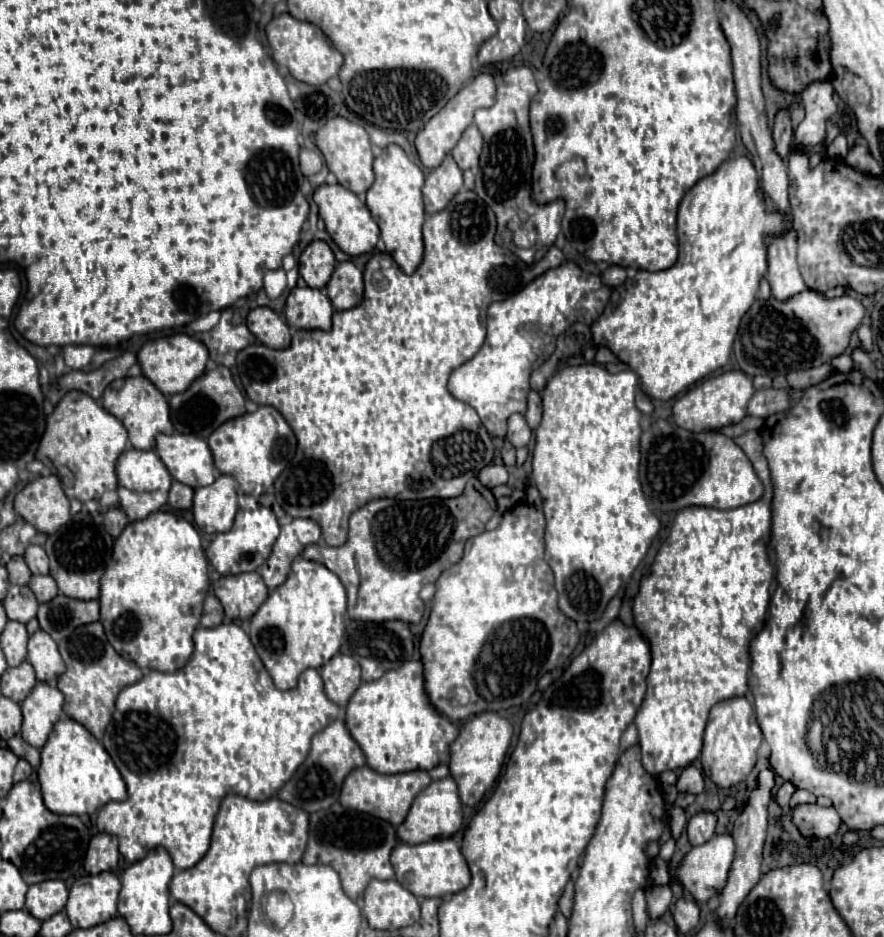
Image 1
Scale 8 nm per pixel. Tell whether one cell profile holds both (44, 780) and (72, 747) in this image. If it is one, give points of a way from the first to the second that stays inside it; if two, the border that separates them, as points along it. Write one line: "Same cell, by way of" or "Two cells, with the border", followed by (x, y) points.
Same cell, by way of (66, 780), (77, 772), (88, 761)

